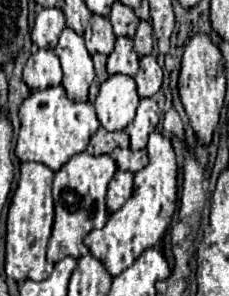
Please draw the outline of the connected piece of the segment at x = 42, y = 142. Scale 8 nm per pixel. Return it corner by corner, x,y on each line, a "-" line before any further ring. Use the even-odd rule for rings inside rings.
50,86
46,90
34,90
18,110
20,132
16,142
16,156
20,160
32,160
46,164
50,170
58,170
70,160
70,156
84,152
90,136
100,128
94,104
90,100
74,102
68,98
64,86

